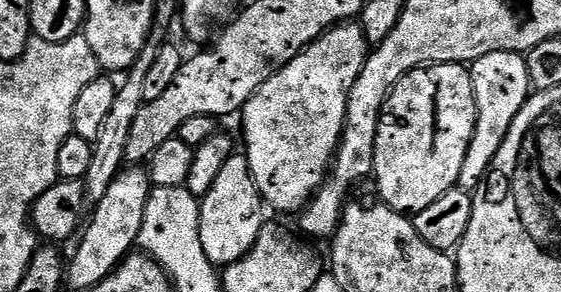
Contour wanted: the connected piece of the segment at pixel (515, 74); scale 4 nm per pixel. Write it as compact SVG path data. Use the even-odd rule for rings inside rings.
M519 51L487 53L487 57L479 57L471 64L469 76L475 93L477 120L471 145L467 149L467 157L463 161L459 183L464 190L473 193L482 186L485 176L489 174L489 168L492 167L519 109L523 109L523 105L529 99L531 85L528 81L525 55ZM514 81L522 82L516 85Z

